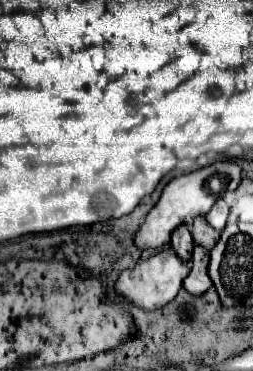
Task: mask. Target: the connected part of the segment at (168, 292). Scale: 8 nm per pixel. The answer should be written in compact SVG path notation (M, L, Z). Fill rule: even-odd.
M165 249L165 251L149 257L147 261L137 263L133 269L125 269L119 275L119 279L115 281L115 291L119 295L123 295L127 301L131 301L133 305L137 305L145 311L155 311L155 309L165 307L167 303L171 303L177 297L187 273L189 273L189 265L183 263L171 249Z

